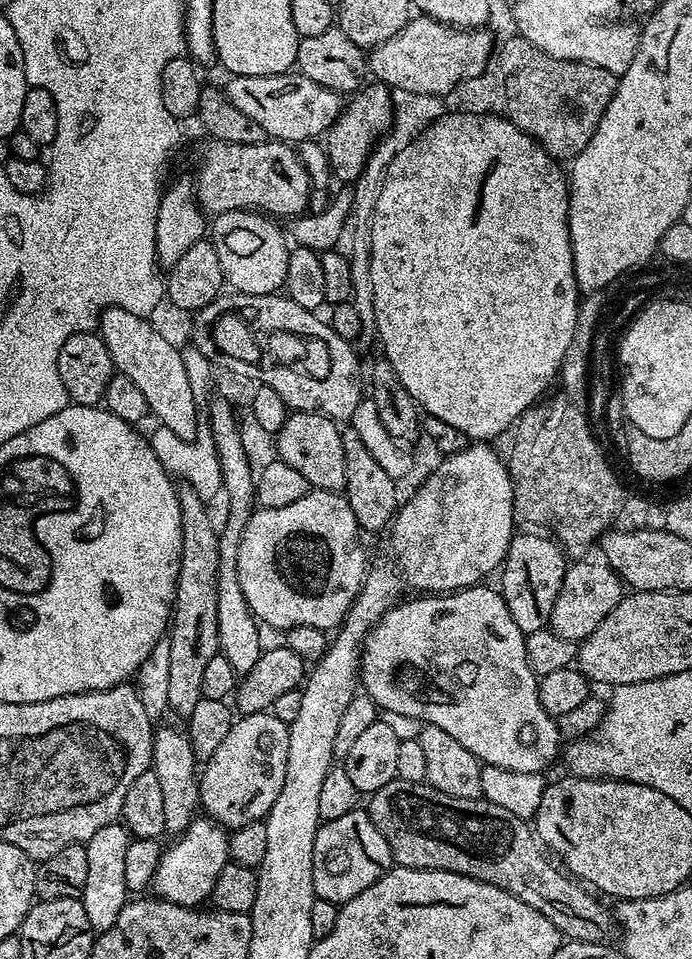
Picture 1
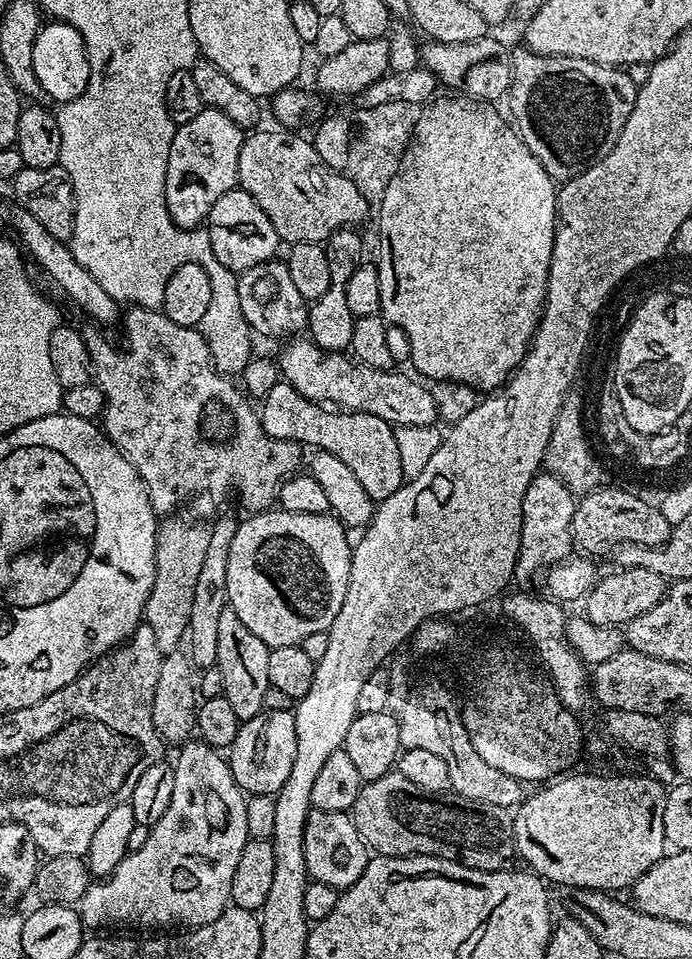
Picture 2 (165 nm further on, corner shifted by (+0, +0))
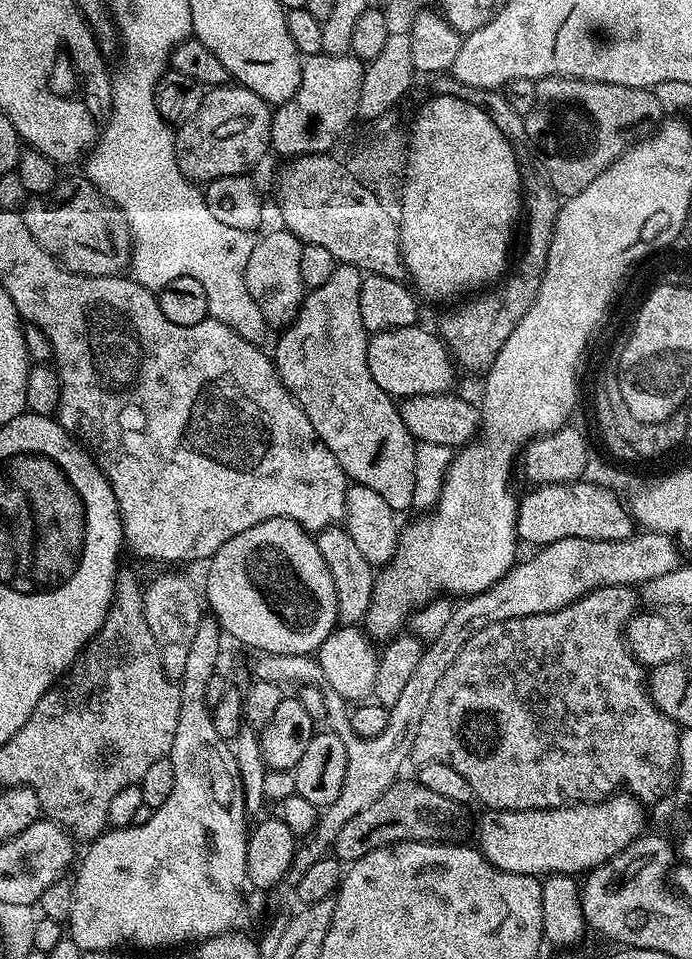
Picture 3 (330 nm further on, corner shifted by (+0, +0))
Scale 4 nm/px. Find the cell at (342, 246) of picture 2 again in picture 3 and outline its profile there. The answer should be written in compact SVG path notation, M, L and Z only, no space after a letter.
M337 263L330 279L322 282L322 286L311 289L303 297L296 317L279 333L281 336L277 340L275 337L274 363L280 381L296 399L306 418L310 418L310 426L314 426L326 450L330 450L330 454L338 458L338 466L342 466L349 481L366 486L366 490L374 490L374 494L386 498L393 512L400 514L403 513L403 508L412 508L415 452L418 444L410 430L406 430L406 422L402 422L397 401L386 395L382 386L374 382L374 378L370 378L366 362L370 334L362 326L362 310L358 310L361 279L360 269Z

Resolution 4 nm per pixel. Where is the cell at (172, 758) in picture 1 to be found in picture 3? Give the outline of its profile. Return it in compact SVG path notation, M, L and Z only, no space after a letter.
M172 572L169 576L160 576L143 585L144 613L146 626L150 626L150 634L154 634L154 642L160 651L162 666L166 674L173 678L180 678L185 669L186 658L189 657L190 646L193 645L194 634L202 619L202 596L184 576Z

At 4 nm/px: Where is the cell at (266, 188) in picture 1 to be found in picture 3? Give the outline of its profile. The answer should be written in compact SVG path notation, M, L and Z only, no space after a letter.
M335 155L298 156L287 161L280 172L280 185L276 188L276 200L280 203L283 227L292 232L300 243L322 246L334 254L337 262L349 264L370 276L385 276L403 281L406 276L404 259L400 256L400 230L395 215L388 213L389 205L367 184L361 182L351 167L339 164Z

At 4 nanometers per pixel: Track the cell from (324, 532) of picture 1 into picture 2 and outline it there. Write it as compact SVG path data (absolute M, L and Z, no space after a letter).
M265 510L241 519L237 534L230 545L229 562L226 571L227 607L242 618L248 627L269 650L278 646L301 645L303 640L318 631L328 631L328 627L338 618L342 602L346 602L346 590L350 586L350 562L353 545L348 544L349 533L335 515L306 514Z

